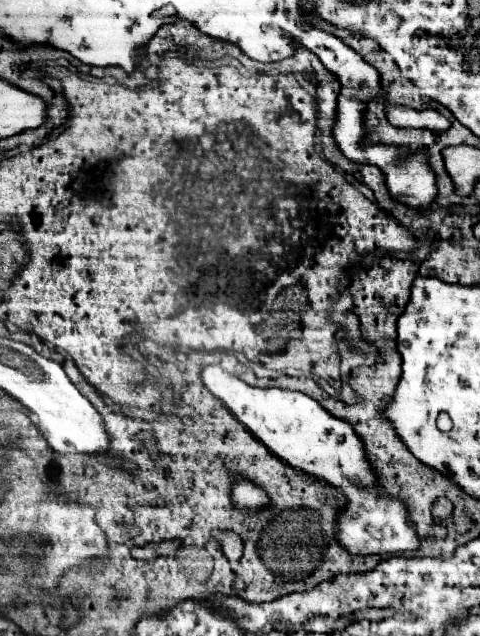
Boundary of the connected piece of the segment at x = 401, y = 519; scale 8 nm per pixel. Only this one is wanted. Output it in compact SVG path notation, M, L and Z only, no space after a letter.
M209 365L203 369L203 383L205 387L219 397L229 409L231 413L245 425L249 427L249 431L255 437L261 437L261 443L279 459L283 459L287 465L291 465L297 471L303 471L319 481L325 481L333 487L341 487L345 497L347 497L347 507L345 511L339 515L337 527L339 527L339 541L345 545L347 551L351 553L377 553L377 555L385 555L385 553L395 553L395 551L411 551L419 547L419 537L415 533L415 529L411 527L409 519L407 519L407 511L405 505L399 499L391 499L391 497L381 497L375 489L375 475L373 469L369 467L367 459L365 459L365 449L361 439L355 435L353 427L341 419L335 419L333 415L329 415L315 399L307 397L305 393L299 391L287 391L287 389L257 389L257 387L249 387L247 383L243 383L241 379L225 373L221 367L217 365Z

